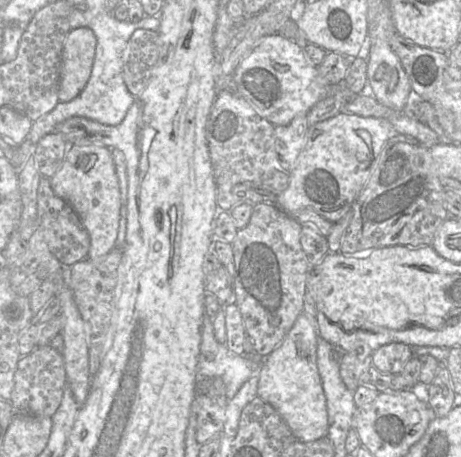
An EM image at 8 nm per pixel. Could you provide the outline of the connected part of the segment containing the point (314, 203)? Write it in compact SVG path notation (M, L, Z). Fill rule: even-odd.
M340 111L337 115L308 127L306 144L288 174L288 187L278 194L278 206L291 216L309 208L327 221L336 223L350 211L369 178L375 160L394 133L391 123L385 118L363 117L346 111ZM358 129L365 129L370 133L370 147L357 134Z

